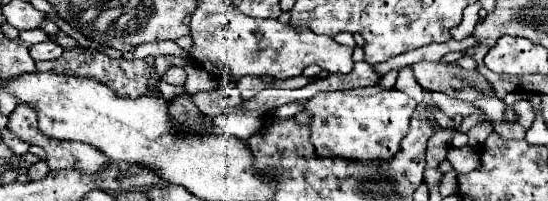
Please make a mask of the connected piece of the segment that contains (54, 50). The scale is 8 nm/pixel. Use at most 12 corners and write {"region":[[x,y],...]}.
{"region":[[53,40],[31,46],[29,52],[39,60],[55,60],[65,48]]}

